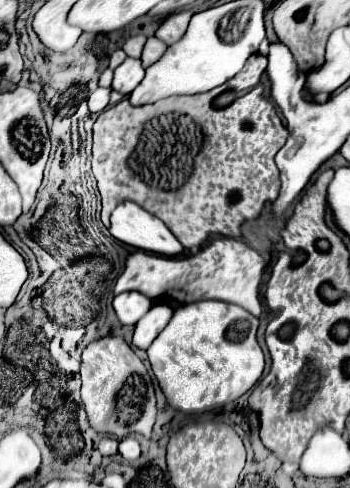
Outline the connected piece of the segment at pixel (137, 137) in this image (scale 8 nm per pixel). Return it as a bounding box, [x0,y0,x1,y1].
[92,54,288,250]

